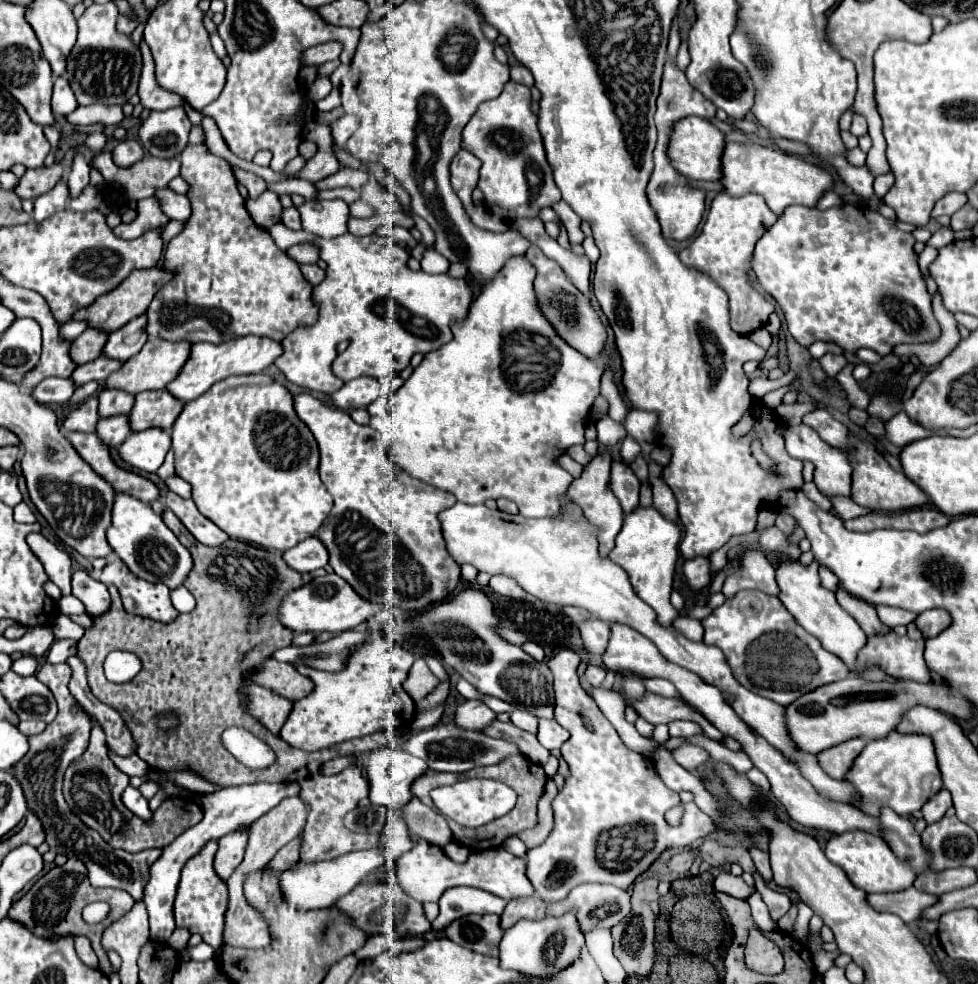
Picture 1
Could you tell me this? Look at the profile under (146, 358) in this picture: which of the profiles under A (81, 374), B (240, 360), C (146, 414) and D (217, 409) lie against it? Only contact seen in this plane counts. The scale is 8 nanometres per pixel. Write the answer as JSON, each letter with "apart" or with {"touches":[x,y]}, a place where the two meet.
{"A":{"touches":[114,372]},"B":{"touches":[181,369]},"C":{"touches":[149,389]},"D":"apart"}

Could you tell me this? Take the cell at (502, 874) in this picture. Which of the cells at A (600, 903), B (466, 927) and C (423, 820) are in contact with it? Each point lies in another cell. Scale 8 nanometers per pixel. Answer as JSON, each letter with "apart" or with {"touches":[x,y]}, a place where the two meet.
{"A":"apart","B":"apart","C":{"touches":[429,842]}}

